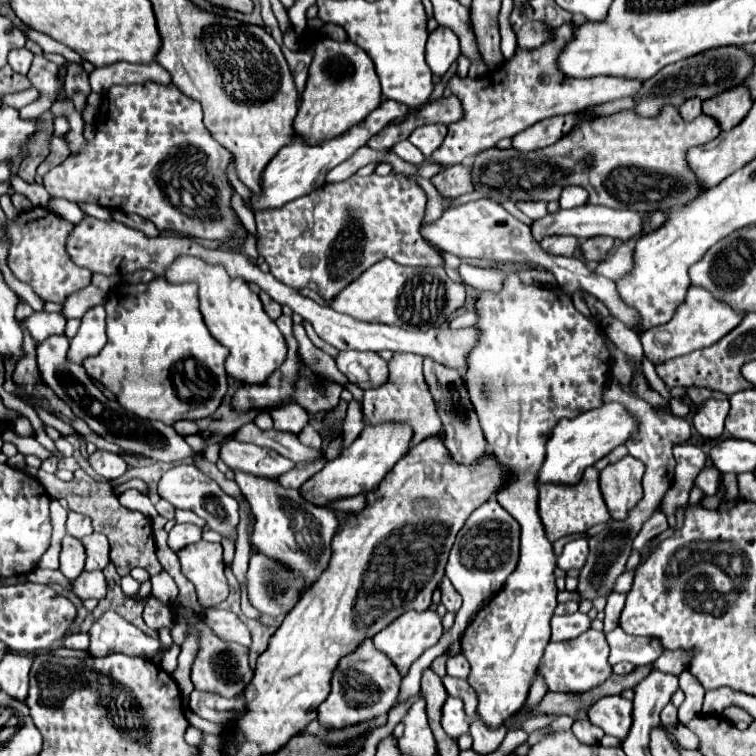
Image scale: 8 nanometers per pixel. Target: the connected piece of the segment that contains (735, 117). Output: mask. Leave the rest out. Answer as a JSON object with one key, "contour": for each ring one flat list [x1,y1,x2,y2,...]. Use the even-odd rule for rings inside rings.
{"contour":[[739,86,733,88,733,92,723,92,723,96,715,96,715,100,705,100,703,114,715,118,719,128,727,132,747,116,751,106,753,102,749,98,747,88]]}

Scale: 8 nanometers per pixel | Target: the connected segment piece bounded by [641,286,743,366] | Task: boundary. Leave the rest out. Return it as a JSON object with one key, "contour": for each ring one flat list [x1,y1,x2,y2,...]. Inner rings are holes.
{"contour":[[691,286,685,302,677,306,673,318,661,326,645,330,641,334,641,344,643,344,645,356,657,366,657,364,669,362,677,356,685,356,685,354,691,354,695,350,715,344,727,332,731,332,731,328,735,328,735,324,739,324,739,320,743,320,743,316,739,316,725,304,719,304,719,300,715,300,707,290]]}

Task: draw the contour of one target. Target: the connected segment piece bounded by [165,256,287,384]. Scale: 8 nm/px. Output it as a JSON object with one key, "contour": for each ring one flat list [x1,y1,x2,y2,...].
{"contour":[[181,256,171,264,171,272,165,276,169,282,197,282,199,286,199,300,201,300,201,314,203,320,215,340,219,340,225,348,229,348,229,356,225,360,225,370,231,378,239,380,241,384,263,384,287,358,287,342,279,332,277,324,267,316,263,304,257,294,253,294,245,280,231,280,227,272,213,264,203,264,203,260,195,260,195,256]]}

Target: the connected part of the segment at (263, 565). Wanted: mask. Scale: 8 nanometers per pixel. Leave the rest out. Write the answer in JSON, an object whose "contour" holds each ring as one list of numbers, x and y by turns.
{"contour":[[255,554,249,560,247,572,249,602,269,616,285,616,299,602,299,580,287,576,275,560]]}

